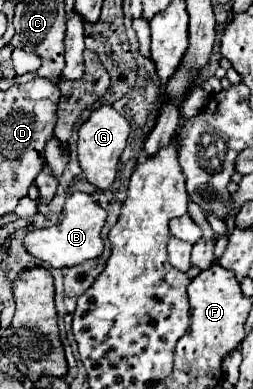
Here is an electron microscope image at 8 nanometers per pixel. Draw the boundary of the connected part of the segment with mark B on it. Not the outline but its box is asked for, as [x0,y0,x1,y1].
[22,191,106,269]

